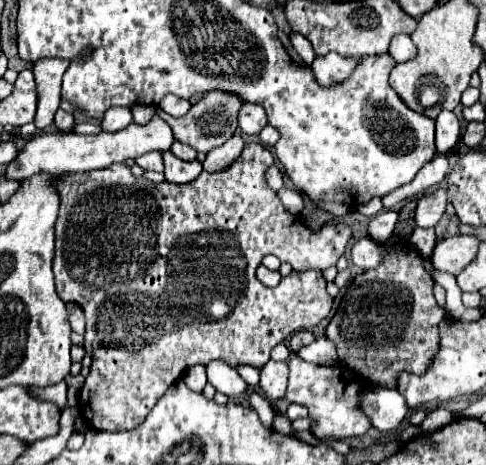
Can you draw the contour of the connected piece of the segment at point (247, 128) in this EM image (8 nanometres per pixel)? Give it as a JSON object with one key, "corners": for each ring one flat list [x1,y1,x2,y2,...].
{"corners":[[242,104,242,110,238,112,238,126,244,134,256,136,266,126,266,112,258,104]]}

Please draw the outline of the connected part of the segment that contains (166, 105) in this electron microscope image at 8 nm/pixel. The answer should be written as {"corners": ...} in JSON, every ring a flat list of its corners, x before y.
{"corners":[[168,94,168,98,160,102,160,108,162,108,164,112,168,112,170,116,178,118,178,116,184,116,184,114,190,110,190,102,188,102,188,100,182,100,182,98,178,98,178,96]]}

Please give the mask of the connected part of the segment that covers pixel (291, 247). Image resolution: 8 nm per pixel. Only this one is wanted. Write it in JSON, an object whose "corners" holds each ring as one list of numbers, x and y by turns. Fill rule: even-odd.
{"corners":[[246,142,240,158,230,168,226,168,222,172,202,170,200,176,188,184,170,184,170,182,150,184,146,178,136,178,124,162,122,164,118,162,118,164,104,168,102,180,90,178,90,172,82,174,84,182,80,182,80,176,76,176,76,180,74,180,74,176,58,180,58,184,54,186,54,190,60,198,58,228,56,228,54,278,56,278,58,296,64,302,80,304,86,314,84,350,86,350,86,354,90,354,92,366,90,366,90,374,86,378,86,384,80,390,80,410,92,428,118,432,118,430,132,430,132,428,140,426,144,422,144,418,148,416,148,412,152,410,152,406,156,404,156,400,170,388,170,384,174,384,182,376,182,372,186,368,190,368,194,364,208,364,210,360,224,360,232,368,248,364,248,366,254,366,260,370,270,360,270,350,276,344,284,342,290,334,304,330,304,328,310,328,310,326,318,324,322,318,326,318,326,314,330,312,330,306,332,306,332,296,326,292,326,280,322,276,322,270,310,270,310,268,336,266,338,258,344,254,344,248,352,236,350,228,344,224,336,224,336,226,326,224,318,232,312,232,302,224,302,220,298,216,292,216,290,212,286,212,280,198,266,184,266,178,264,178,266,168,272,164,274,164,274,154,264,144],[268,254,278,256,282,262,290,262,294,268,292,274,282,278,276,288,268,288,256,278,256,268,262,264,262,258]]}

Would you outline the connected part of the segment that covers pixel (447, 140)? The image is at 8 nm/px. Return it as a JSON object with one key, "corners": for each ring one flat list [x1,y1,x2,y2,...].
{"corners":[[442,110,436,118,436,150,446,154,460,140,460,122,454,112]]}

